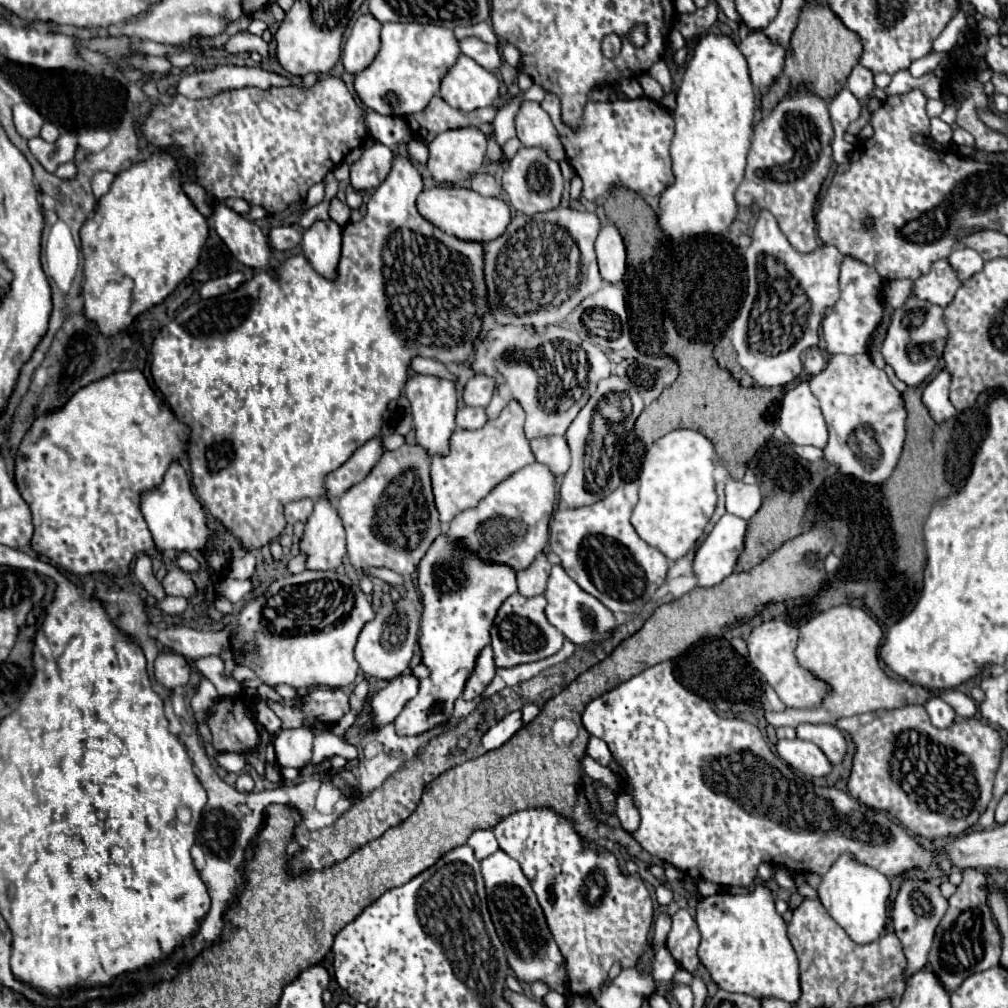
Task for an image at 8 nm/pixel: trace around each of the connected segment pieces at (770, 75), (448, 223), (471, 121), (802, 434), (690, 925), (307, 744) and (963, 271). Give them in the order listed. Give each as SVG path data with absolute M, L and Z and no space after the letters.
M751 32L745 40L741 40L739 50L749 64L753 86L767 86L779 76L785 60L785 46L773 46L763 32Z
M459 186L423 188L423 192L417 196L417 210L423 218L427 218L443 232L473 242L489 242L493 238L499 238L511 220L509 206L503 200L485 198L473 190L459 188Z
M433 96L429 106L423 112L411 114L407 118L407 124L419 140L431 142L439 132L445 132L451 128L461 128L461 126L477 126L479 128L485 122L491 122L495 118L495 114L497 114L497 106L463 112L463 110L451 108L443 98Z
M807 382L797 384L793 390L789 390L785 394L783 404L781 404L781 412L779 412L779 426L789 436L789 440L793 442L793 450L801 458L805 458L805 460L819 460L823 456L823 452L819 448L825 448L825 444L827 444L827 426L825 426L825 420L821 416L819 402L811 394Z
M681 908L673 914L673 926L667 936L667 948L681 968L695 972L695 968L699 966L697 946L699 946L697 924L693 916L685 908Z
M281 730L281 734L273 740L275 746L275 770L281 768L297 768L301 770L311 762L313 752L313 732L311 730Z
M965 250L965 252L951 252L949 254L949 264L953 266L953 270L957 272L959 280L965 282L969 280L973 274L981 272L983 270L983 258L973 252L973 250Z

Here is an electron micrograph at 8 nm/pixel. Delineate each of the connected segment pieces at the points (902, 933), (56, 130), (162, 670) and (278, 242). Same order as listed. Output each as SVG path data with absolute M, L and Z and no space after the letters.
M907 878L901 882L901 888L899 888L895 902L893 902L893 916L891 918L893 918L895 934L901 940L903 952L909 962L905 976L911 976L913 972L917 972L919 968L923 968L927 964L927 954L931 950L935 930L937 930L943 914L947 912L947 908L949 908L949 902L941 894L939 886L935 886L927 880L919 880L919 878Z
M46 122L45 126L41 128L41 134L39 134L39 136L41 136L43 140L47 140L47 142L55 142L55 140L59 138L59 134L61 134L60 127L51 122Z
M161 650L157 660L155 660L155 678L167 686L169 690L177 688L177 686L185 686L189 682L189 674L191 674L191 666L189 662L171 650Z
M277 226L269 230L267 238L273 250L291 250L301 242L301 232L293 226Z

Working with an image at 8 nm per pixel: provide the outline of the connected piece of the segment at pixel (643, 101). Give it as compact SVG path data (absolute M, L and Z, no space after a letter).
M547 94L541 106L551 116L561 136L569 164L575 168L575 172L579 168L579 178L583 180L583 196L587 200L605 196L613 184L627 186L641 196L659 196L667 186L675 182L669 156L675 124L673 116L661 108L661 104L649 98L587 102L583 128L571 128L561 120L561 104L555 94Z

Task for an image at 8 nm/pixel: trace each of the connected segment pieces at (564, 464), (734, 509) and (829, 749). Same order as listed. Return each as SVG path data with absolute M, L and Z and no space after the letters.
M543 436L531 440L537 462L547 464L555 476L563 476L571 464L571 450L565 436Z
M741 480L727 482L725 498L727 498L727 512L745 520L749 520L761 508L761 502L763 502L759 486L757 484L751 486Z
M801 724L797 726L797 738L817 744L831 760L831 764L839 764L847 752L843 734L831 724Z

